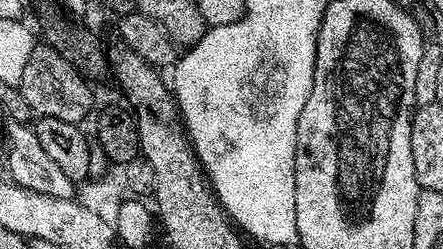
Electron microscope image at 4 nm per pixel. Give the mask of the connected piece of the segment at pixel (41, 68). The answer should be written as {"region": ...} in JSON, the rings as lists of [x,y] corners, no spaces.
{"region":[[[38,42],[31,57],[27,57],[19,90],[22,101],[34,111],[34,116],[42,119],[59,117],[59,121],[71,121],[81,125],[93,107],[93,91],[85,82],[86,76],[79,73],[78,68],[56,46],[49,44],[48,47],[47,44]]]}

